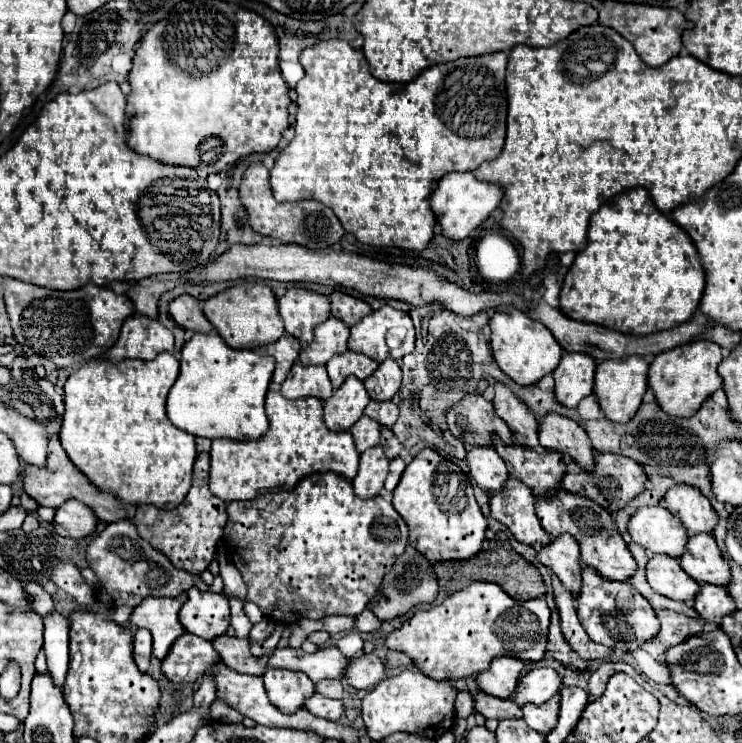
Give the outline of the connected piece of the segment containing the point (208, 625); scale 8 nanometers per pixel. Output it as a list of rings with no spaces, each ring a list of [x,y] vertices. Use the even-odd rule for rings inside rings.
[[[192,586],[188,590],[188,602],[180,610],[180,622],[190,634],[212,640],[230,626],[230,600],[224,594],[202,592]]]

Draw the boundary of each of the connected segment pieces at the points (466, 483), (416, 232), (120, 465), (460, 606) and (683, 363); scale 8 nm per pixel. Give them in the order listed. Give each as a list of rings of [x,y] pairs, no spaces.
[[[422,448],[414,456],[394,490],[392,504],[408,524],[408,542],[428,562],[464,560],[482,550],[486,518],[474,498],[472,484],[458,464],[442,458],[436,450]]]
[[[334,38],[334,40],[324,40],[318,42],[316,46],[304,48],[300,54],[300,64],[306,70],[306,76],[298,82],[296,94],[298,94],[298,112],[296,112],[296,126],[294,126],[294,138],[290,144],[280,152],[280,156],[274,162],[274,168],[270,172],[270,184],[274,198],[278,202],[296,202],[304,198],[314,198],[328,208],[334,210],[338,220],[342,222],[344,230],[354,234],[358,242],[368,244],[368,246],[396,246],[404,250],[424,250],[432,236],[434,236],[434,226],[436,226],[436,216],[430,208],[430,196],[438,184],[438,180],[454,170],[476,170],[482,162],[496,158],[502,152],[504,146],[504,136],[506,136],[506,112],[508,112],[508,98],[506,98],[506,64],[508,64],[508,54],[506,52],[492,52],[492,54],[482,54],[482,56],[472,56],[472,58],[458,58],[446,64],[436,64],[420,72],[418,78],[406,84],[394,84],[394,82],[378,82],[370,70],[368,62],[362,54],[362,50],[352,48],[346,40]]]
[[[162,352],[154,360],[120,360],[92,358],[80,366],[64,384],[64,418],[60,442],[70,460],[82,470],[94,486],[110,490],[124,504],[154,504],[162,510],[176,508],[190,490],[192,466],[196,458],[194,436],[178,430],[166,416],[166,396],[178,378],[180,364],[172,352]]]
[[[472,582],[442,604],[418,610],[386,638],[390,650],[408,652],[418,670],[434,680],[460,680],[486,672],[496,656],[538,662],[546,656],[550,608],[544,598],[518,602],[498,584]]]
[[[694,340],[658,354],[650,364],[648,386],[654,390],[656,400],[666,414],[686,418],[692,416],[710,394],[722,388],[722,378],[716,370],[720,362],[722,362],[722,348],[716,342]]]

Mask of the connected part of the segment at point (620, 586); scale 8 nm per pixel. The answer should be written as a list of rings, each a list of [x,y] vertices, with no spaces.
[[[590,566],[582,568],[582,588],[576,598],[576,604],[578,604],[576,608],[578,618],[586,628],[588,636],[598,644],[604,644],[616,650],[634,650],[644,640],[654,638],[654,634],[658,634],[658,628],[660,628],[660,622],[652,606],[648,604],[646,598],[642,598],[634,590],[634,586],[628,580],[626,582],[606,580]]]

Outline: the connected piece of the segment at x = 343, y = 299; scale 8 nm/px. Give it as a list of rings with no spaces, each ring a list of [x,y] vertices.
[[[332,292],[330,302],[332,302],[332,314],[338,316],[348,326],[358,324],[372,310],[368,302],[364,302],[360,298],[354,298],[346,292]]]

